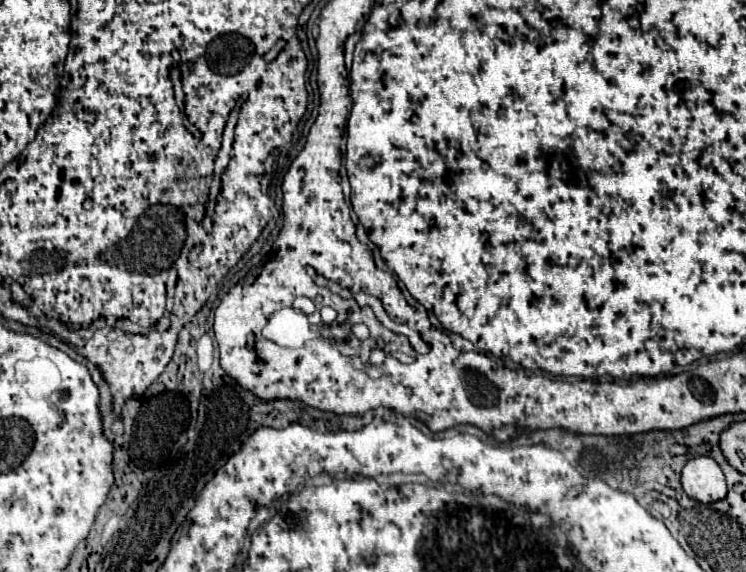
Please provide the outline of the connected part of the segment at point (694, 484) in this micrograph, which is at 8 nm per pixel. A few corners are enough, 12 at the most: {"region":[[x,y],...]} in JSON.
{"region":[[711,457],[687,461],[685,493],[701,503],[727,495],[725,475]]}

